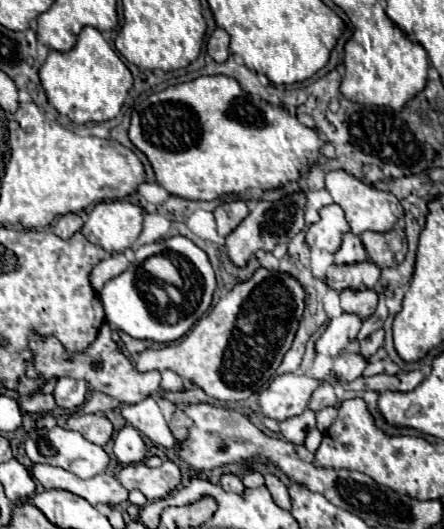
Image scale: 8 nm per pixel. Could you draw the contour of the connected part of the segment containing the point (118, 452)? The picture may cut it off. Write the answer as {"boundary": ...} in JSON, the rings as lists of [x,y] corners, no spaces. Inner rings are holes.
{"boundary":[[[125,426],[113,440],[113,452],[123,464],[141,464],[147,458],[147,448],[141,434],[133,426]]]}

